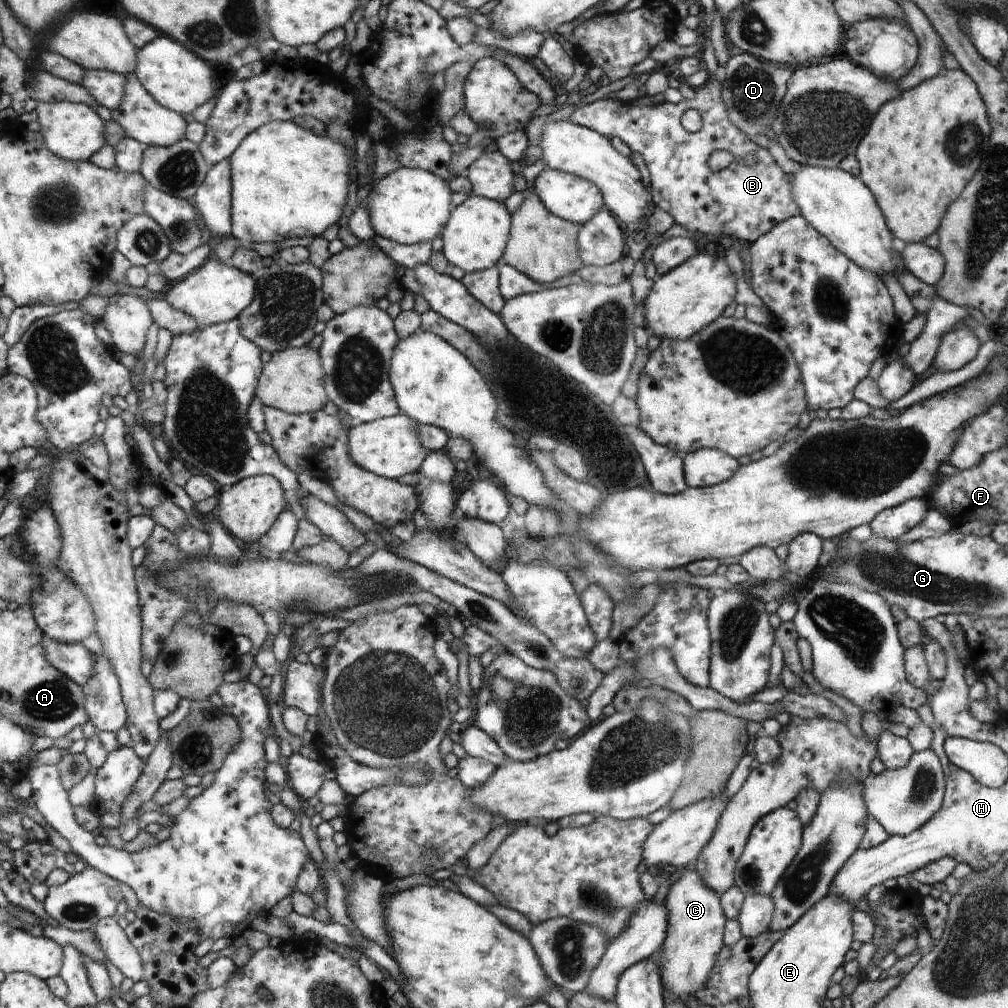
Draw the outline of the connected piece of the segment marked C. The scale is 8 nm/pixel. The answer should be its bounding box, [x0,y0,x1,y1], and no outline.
[659,870,727,1004]

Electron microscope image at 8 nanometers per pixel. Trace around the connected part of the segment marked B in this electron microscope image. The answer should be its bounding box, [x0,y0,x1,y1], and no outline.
[569,66,801,246]

